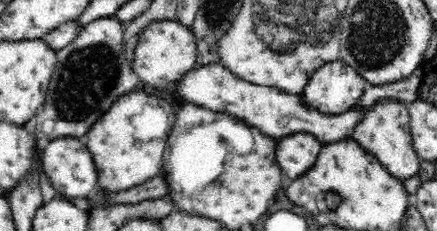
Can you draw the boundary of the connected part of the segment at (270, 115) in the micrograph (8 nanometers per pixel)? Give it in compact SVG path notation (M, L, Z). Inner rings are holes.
M208 64L208 67L200 67L200 69L194 67L188 73L184 73L176 84L178 84L178 93L190 103L240 118L274 139L286 137L292 133L309 133L317 137L322 144L342 141L343 138L351 137L354 127L362 121L362 117L366 115L369 108L358 106L340 115L323 114L316 108L304 104L301 96L282 93L278 89L267 88L263 85L251 84L234 75L221 64Z

